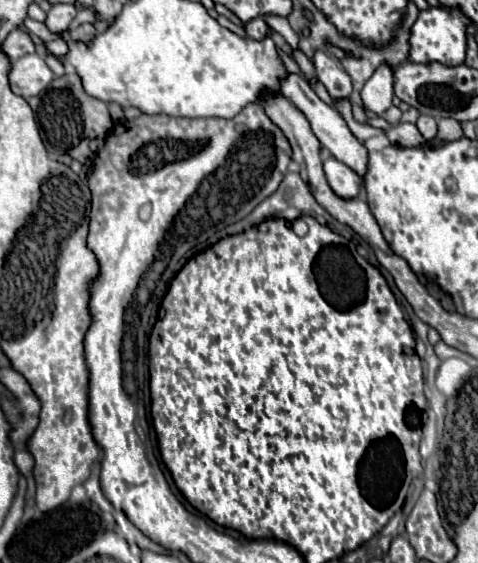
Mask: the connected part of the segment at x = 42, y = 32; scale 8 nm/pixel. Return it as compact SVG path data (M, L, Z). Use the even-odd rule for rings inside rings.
M25 18L23 26L25 26L31 34L39 36L41 40L53 40L53 38L55 38L55 34L51 34L43 22L37 22L37 20L31 20L31 18Z

